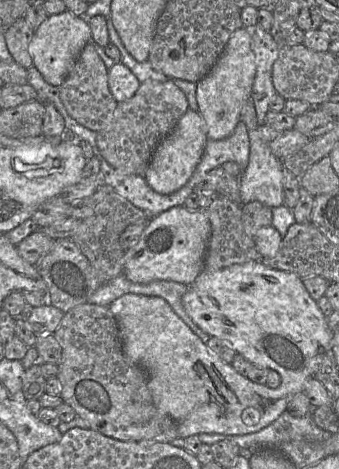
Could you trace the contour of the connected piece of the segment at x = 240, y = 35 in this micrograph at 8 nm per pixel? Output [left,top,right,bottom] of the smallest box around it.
[197,28,256,140]

